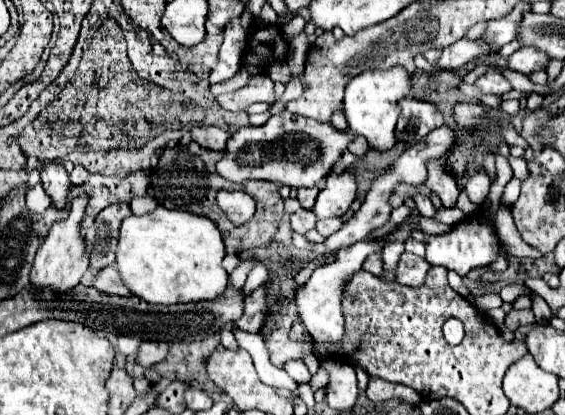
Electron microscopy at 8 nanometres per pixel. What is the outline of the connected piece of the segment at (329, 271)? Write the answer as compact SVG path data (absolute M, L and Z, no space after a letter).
M416 209L410 211L410 215L384 239L364 239L360 243L354 243L342 251L338 251L338 259L334 259L328 265L322 265L318 269L314 269L312 277L308 279L308 283L304 287L300 287L294 293L294 305L298 309L298 315L302 319L302 323L306 325L306 329L310 331L312 339L316 341L316 351L318 357L334 357L332 351L328 351L328 345L338 343L344 337L344 315L342 315L342 297L346 291L348 281L362 269L362 263L366 259L366 255L370 253L378 253L386 243L394 243L394 241L406 241L414 231L422 231L420 229L420 213Z

